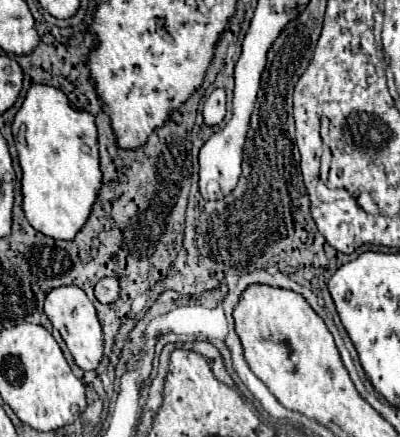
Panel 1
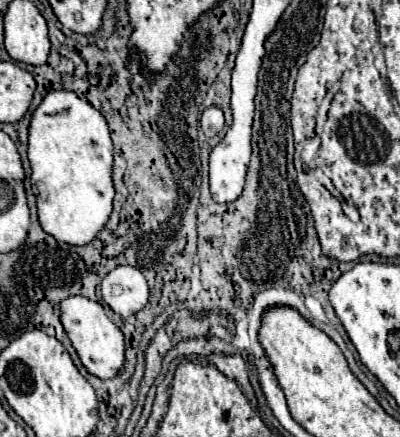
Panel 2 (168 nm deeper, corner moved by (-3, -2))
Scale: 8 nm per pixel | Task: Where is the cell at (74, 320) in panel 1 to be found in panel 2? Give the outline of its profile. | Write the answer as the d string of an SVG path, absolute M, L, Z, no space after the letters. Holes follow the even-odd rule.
M82 295L68 297L68 301L62 301L60 307L62 307L62 325L74 349L78 351L82 365L98 379L114 379L126 363L126 341L118 325L112 319L108 319L98 301L92 301Z

